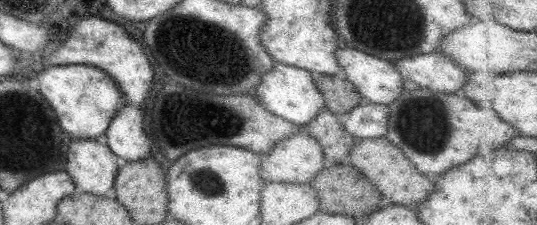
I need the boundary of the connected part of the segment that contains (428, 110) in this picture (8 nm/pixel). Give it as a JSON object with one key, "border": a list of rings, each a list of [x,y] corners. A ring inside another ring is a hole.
{"border":[[[420,87],[409,91],[404,89],[400,97],[392,101],[388,108],[388,130],[383,137],[399,148],[421,175],[430,176],[431,179],[446,172],[448,168],[468,162],[478,150],[492,152],[505,148],[515,136],[519,135],[518,130],[504,121],[495,109],[476,108],[472,101],[459,94],[430,94],[428,90],[422,90]]]}

